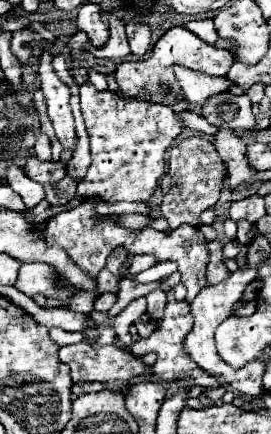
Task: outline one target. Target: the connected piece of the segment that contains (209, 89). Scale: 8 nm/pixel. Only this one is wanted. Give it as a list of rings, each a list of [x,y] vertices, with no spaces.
[[[179,65],[173,66],[181,94],[193,106],[203,104],[209,96],[217,92],[225,92],[233,86],[225,76],[209,76],[205,72],[197,72]]]

